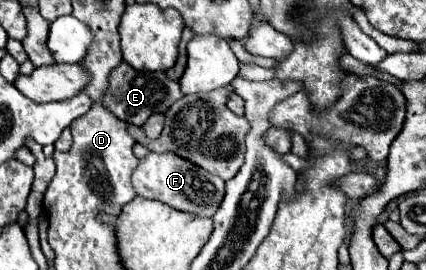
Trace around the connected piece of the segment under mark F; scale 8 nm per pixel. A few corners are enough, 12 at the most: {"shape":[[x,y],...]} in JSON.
{"shape":[[149,153],[133,189],[171,209],[213,217],[225,181],[173,153]]}

